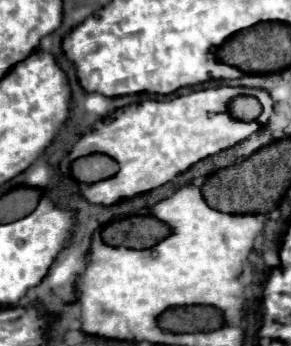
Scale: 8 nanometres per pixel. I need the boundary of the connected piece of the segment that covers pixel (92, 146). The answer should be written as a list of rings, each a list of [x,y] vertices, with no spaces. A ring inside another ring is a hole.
[[[250,87],[200,89],[188,95],[180,95],[172,101],[146,99],[142,103],[122,107],[106,119],[100,119],[88,131],[88,135],[84,135],[74,145],[72,153],[64,157],[60,169],[66,171],[68,159],[76,159],[90,153],[106,153],[114,157],[120,163],[120,171],[112,179],[82,187],[82,193],[90,203],[114,205],[124,199],[148,193],[172,181],[176,175],[184,173],[194,163],[238,145],[240,141],[248,139],[252,133],[260,131],[268,123],[272,113],[274,113],[272,95],[264,89],[250,89]],[[238,95],[256,97],[262,103],[260,117],[256,117],[254,121],[240,121],[232,117],[228,111],[228,103]]]

